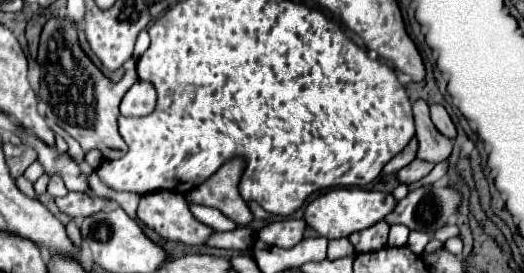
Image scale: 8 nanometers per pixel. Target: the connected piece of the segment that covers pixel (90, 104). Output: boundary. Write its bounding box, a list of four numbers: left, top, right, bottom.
[38,16,138,160]

